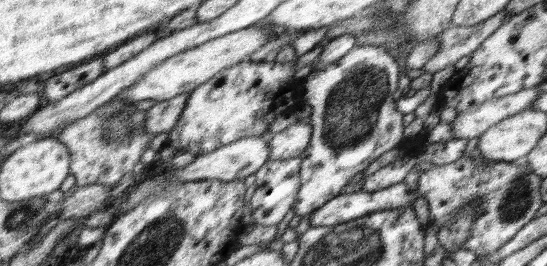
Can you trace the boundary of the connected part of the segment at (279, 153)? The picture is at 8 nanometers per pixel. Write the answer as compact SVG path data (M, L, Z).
M308 120L296 122L268 139L269 160L283 160L300 156L312 137L312 125Z

